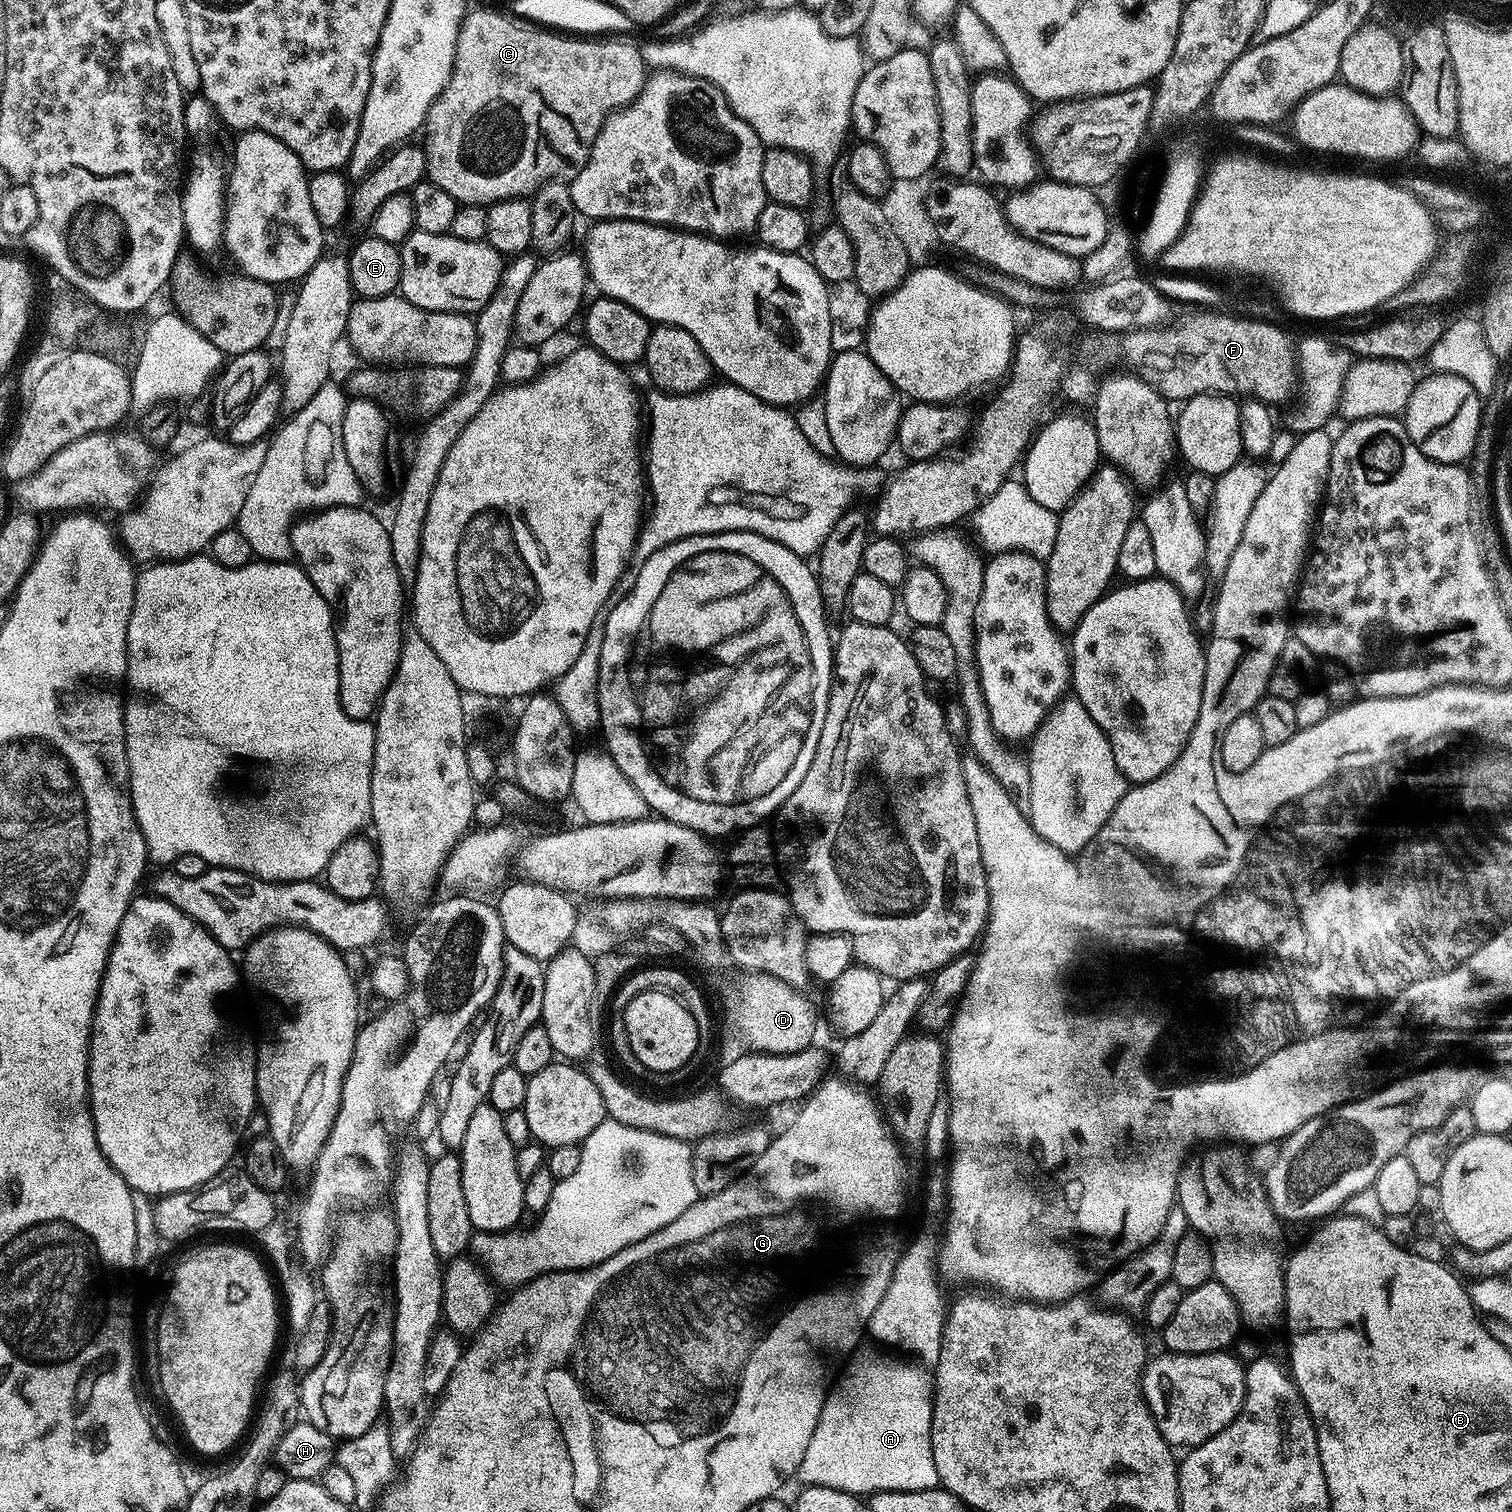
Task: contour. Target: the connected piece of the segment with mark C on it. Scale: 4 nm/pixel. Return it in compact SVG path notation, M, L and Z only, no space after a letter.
M480 8L477 12L469 11L460 23L460 33L456 39L456 53L452 62L452 76L435 102L430 106L422 129L422 147L426 158L426 176L446 194L450 194L460 204L492 204L496 200L509 200L515 196L531 197L536 191L549 182L564 182L577 176L586 166L590 150L600 133L604 119L630 103L637 96L646 79L646 65L640 56L639 47L626 40L628 38L577 38L572 34L561 34L549 30L530 20L504 12L491 12L488 8Z

